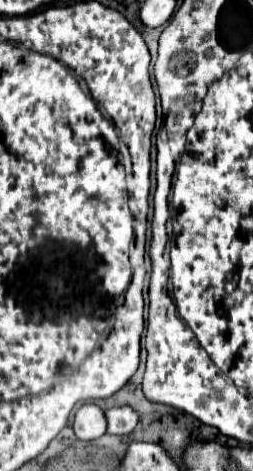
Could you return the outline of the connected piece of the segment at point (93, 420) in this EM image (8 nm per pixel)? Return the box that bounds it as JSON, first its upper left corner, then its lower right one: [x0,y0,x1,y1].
[73,404,107,440]

